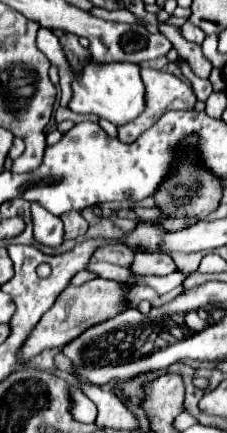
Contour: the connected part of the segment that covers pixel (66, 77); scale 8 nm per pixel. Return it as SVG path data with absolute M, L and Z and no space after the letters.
M41 28L37 32L37 46L51 60L51 64L57 66L59 78L61 78L61 94L71 94L71 82L73 82L71 66L69 66L69 60L65 56L65 50L63 50L59 38L53 34L53 30Z

